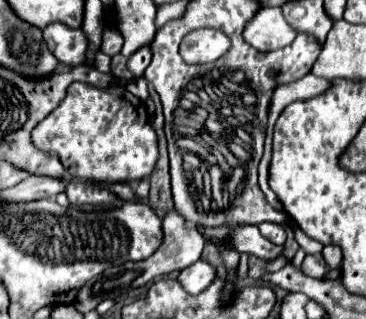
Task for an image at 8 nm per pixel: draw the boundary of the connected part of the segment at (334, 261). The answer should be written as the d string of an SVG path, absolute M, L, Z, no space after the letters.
M326 245L322 251L326 263L330 265L330 269L338 269L342 263L342 249L338 245Z

